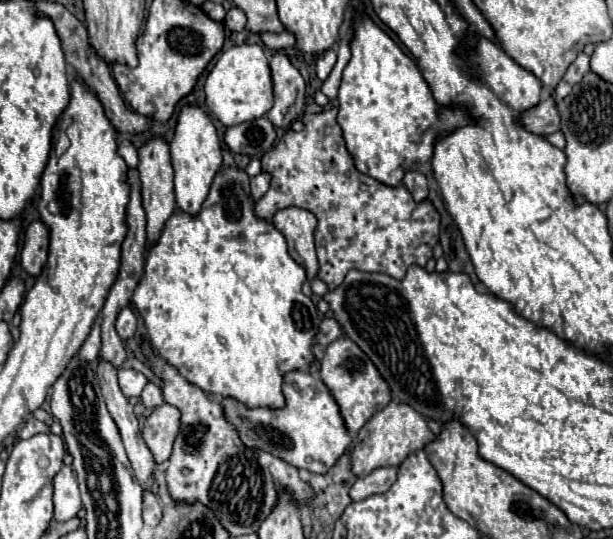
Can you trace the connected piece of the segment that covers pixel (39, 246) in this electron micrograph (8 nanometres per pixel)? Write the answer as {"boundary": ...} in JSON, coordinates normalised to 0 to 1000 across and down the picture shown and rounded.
{"boundary":[[[54,410],[41,425],[41,455],[34,466],[34,495],[44,506],[60,514],[73,492],[77,462],[80,462],[80,425],[70,410]]]}

